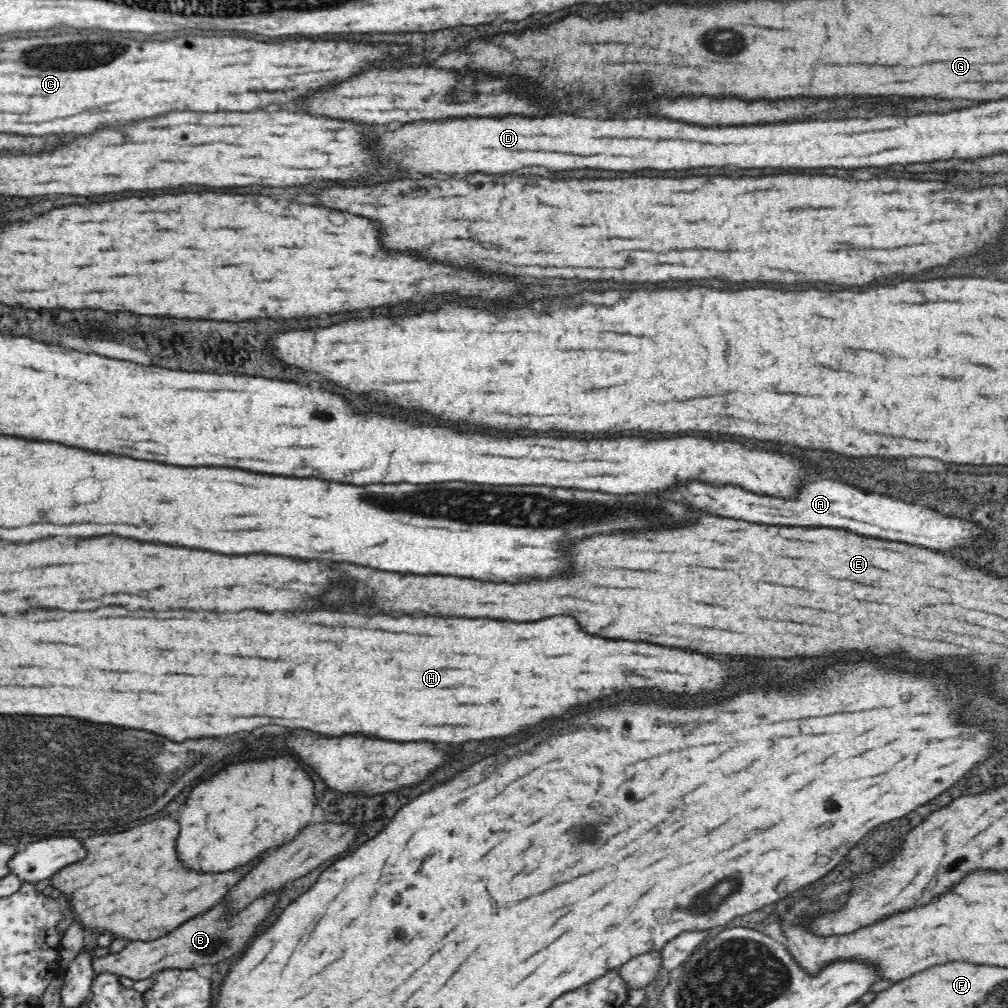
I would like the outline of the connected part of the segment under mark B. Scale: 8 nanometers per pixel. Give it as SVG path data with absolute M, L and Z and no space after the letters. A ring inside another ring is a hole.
M280 891L268 893L251 902L231 919L224 915L224 905L220 902L203 914L190 918L168 934L156 938L156 940L128 942L125 948L118 953L93 957L90 961L92 961L94 978L102 973L110 973L116 976L125 976L136 982L150 978L162 970L194 970L198 966L202 966L202 964L215 966L218 962L222 962L222 960L226 960L230 956L242 954L246 950L246 946L250 944L250 940L254 938L254 934L258 932L258 926L274 910L274 906L278 902L278 896L280 896Z

